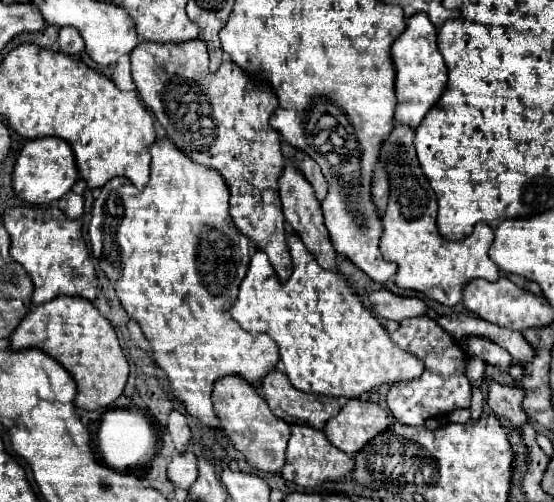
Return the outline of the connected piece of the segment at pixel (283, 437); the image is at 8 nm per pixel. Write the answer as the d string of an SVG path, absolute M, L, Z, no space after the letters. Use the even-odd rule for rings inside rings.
M225 377L223 381L215 383L213 389L213 405L215 413L221 419L221 425L233 443L233 447L245 455L247 463L265 473L279 473L285 465L285 449L287 441L291 437L291 427L287 423L281 423L271 411L265 399L259 395L253 385L245 383L241 377Z

